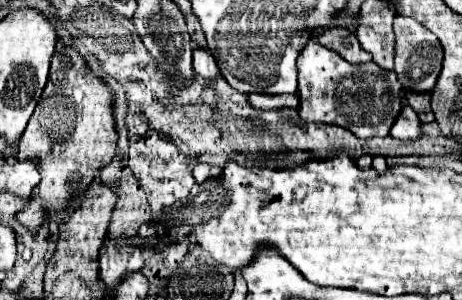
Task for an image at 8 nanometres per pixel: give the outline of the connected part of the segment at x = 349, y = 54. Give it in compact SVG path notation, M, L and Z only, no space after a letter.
M329 27L321 33L319 43L337 51L349 63L367 63L371 61L371 53L363 51L357 35L347 27Z

